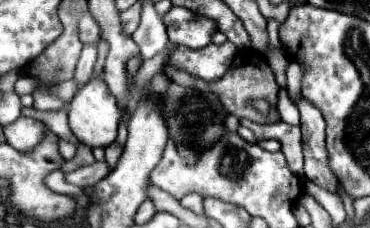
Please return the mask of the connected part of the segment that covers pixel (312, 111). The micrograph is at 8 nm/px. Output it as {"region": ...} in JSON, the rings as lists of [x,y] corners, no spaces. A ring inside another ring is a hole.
{"region":[[[298,97],[292,101],[300,111],[300,127],[302,127],[302,147],[304,147],[304,173],[310,181],[326,187],[336,193],[336,177],[328,169],[328,153],[324,149],[324,117],[320,109],[316,109],[306,97]]]}

